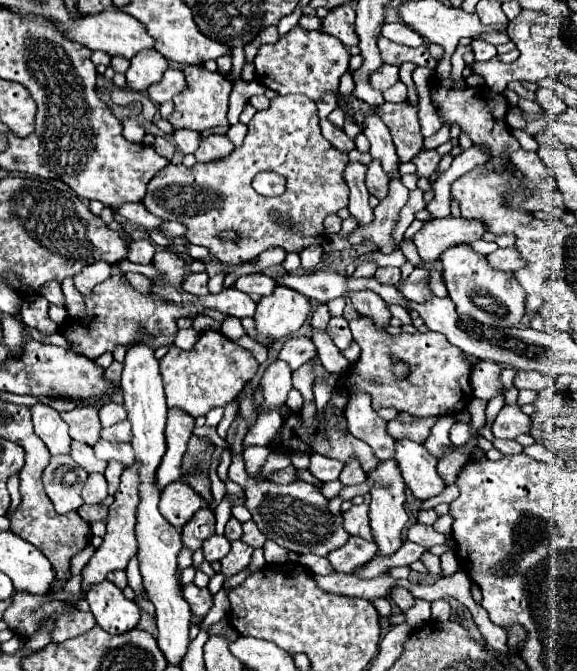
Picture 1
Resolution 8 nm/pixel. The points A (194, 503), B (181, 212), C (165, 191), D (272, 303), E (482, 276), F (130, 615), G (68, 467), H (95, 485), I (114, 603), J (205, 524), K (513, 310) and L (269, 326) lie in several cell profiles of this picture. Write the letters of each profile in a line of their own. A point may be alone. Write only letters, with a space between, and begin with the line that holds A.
A
B C
D L
E K
F I
G
H
J

